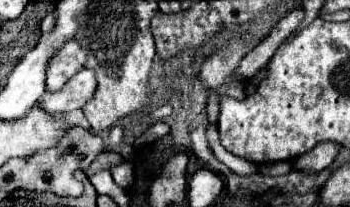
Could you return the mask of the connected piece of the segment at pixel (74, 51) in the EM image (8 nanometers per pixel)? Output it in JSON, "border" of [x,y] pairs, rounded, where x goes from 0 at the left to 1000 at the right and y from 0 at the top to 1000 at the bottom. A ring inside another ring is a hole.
{"border":[[[214,188],[191,198],[134,324],[134,440],[169,440],[203,382],[203,362],[243,324],[243,295],[249,256],[226,227],[226,208]]]}

